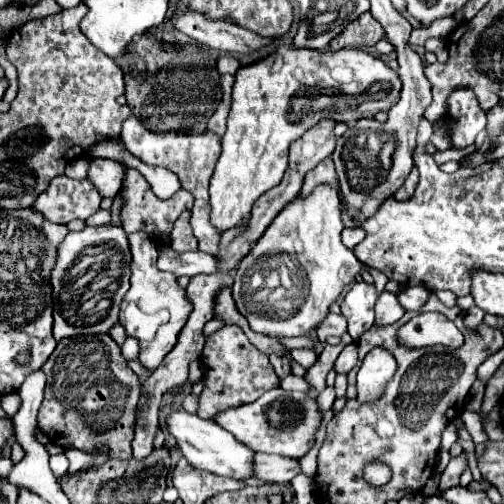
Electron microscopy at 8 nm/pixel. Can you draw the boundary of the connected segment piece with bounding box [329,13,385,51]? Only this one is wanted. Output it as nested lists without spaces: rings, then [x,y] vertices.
[[[363,13],[357,21],[349,23],[331,43],[329,51],[339,51],[345,47],[373,47],[379,39],[383,39],[385,31],[381,23],[377,23],[369,13]]]

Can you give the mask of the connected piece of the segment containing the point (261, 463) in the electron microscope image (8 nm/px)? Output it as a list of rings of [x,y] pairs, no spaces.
[[[257,453],[257,479],[269,483],[289,483],[301,471],[299,461],[283,457],[283,455],[269,455]]]

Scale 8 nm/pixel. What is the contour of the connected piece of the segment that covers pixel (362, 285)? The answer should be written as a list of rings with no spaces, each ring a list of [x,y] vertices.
[[[359,281],[351,287],[351,291],[345,295],[341,303],[341,313],[349,323],[349,333],[353,341],[357,341],[367,329],[373,327],[373,307],[377,301],[377,291],[375,285]]]

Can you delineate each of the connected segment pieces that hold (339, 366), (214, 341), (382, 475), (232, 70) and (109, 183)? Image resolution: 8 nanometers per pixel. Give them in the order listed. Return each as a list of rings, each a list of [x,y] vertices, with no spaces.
[[[351,343],[351,345],[347,345],[347,347],[341,351],[341,355],[337,357],[335,369],[337,369],[337,373],[349,373],[349,371],[355,367],[355,363],[357,363],[357,345]]]
[[[225,325],[219,331],[207,337],[207,343],[201,353],[201,365],[205,369],[203,375],[203,391],[199,395],[197,415],[201,417],[217,417],[217,413],[227,411],[237,405],[253,403],[265,391],[279,387],[279,377],[271,367],[265,353],[249,345],[249,339],[237,325]]]
[[[371,461],[363,467],[363,479],[371,485],[371,487],[381,487],[385,483],[389,483],[391,479],[391,467],[383,461]]]
[[[228,56],[219,58],[217,63],[218,63],[217,70],[221,74],[229,73],[235,76],[238,69],[240,68],[240,63],[238,62],[238,60],[235,58],[228,57]]]
[[[91,159],[87,179],[95,185],[101,197],[115,197],[123,183],[121,163],[113,159]]]

